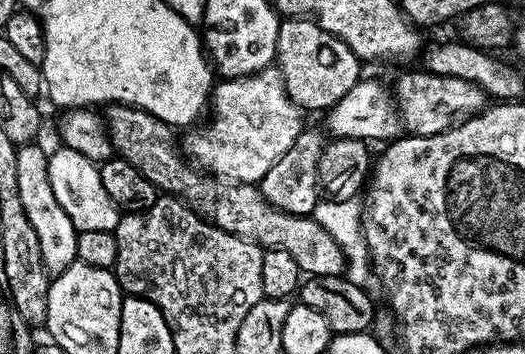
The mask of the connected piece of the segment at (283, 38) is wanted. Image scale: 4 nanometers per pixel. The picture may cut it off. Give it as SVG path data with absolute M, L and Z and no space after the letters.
M312 18L281 19L274 64L284 75L290 98L305 113L332 108L362 78L360 57Z

